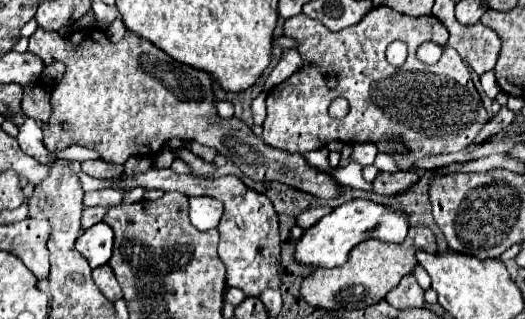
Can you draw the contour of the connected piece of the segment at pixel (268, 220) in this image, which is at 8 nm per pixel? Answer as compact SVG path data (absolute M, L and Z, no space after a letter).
M147 170L143 174L139 174L135 180L125 180L121 188L135 188L135 186L143 186L143 188L159 188L165 192L181 192L185 196L211 196L223 202L225 212L221 216L221 222L217 226L221 240L219 240L219 258L223 260L223 264L227 266L227 284L229 286L237 286L243 292L247 292L247 296L259 296L263 290L279 290L281 288L281 240L279 240L279 230L277 230L277 214L273 210L271 200L265 194L259 194L251 188L247 188L237 176L221 176L221 178L197 178L193 174L175 174L173 170Z

